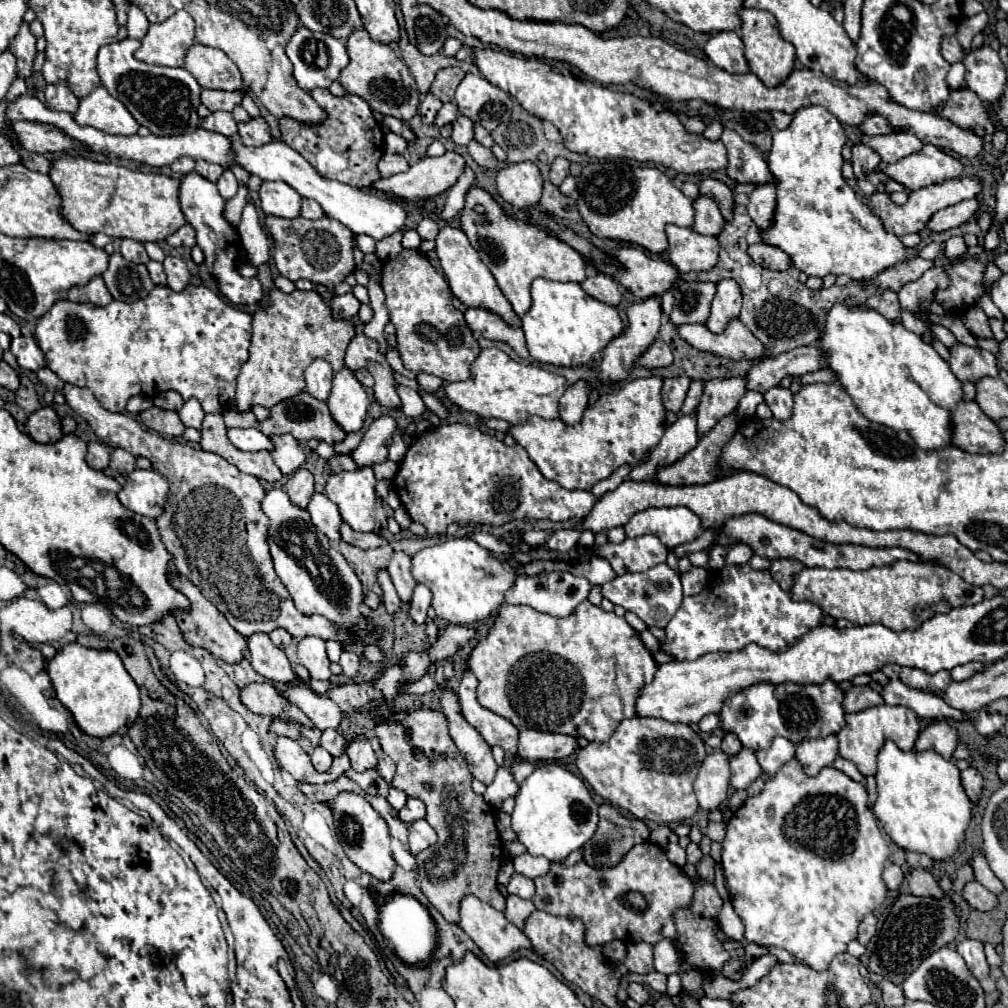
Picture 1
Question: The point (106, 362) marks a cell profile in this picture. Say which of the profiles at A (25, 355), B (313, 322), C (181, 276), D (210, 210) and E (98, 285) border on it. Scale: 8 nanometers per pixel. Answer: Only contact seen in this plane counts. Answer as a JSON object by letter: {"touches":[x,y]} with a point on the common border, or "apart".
{"A":{"touches":[40,348]},"B":{"touches":[246,360]},"C":{"touches":[174,289]},"D":{"touches":[225,297]},"E":{"touches":[96,304]}}

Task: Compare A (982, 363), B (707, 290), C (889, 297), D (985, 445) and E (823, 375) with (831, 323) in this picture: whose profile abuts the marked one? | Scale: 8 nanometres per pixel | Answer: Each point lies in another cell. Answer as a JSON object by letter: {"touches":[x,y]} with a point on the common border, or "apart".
{"A":{"touches":[953,373]},"B":"apart","C":{"touches":[881,313]},"D":{"touches":[950,421]},"E":{"touches":[832,371]}}

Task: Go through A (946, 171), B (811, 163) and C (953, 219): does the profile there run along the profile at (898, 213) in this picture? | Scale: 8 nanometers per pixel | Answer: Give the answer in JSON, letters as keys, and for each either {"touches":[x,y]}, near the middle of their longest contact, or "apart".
{"A":{"touches":[934,183]},"B":{"touches":[880,220]},"C":{"touches":[946,207]}}

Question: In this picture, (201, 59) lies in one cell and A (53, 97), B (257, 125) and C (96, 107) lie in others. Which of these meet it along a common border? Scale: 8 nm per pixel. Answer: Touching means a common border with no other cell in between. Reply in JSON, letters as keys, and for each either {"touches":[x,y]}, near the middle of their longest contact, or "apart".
{"A":"apart","B":"apart","C":"apart"}

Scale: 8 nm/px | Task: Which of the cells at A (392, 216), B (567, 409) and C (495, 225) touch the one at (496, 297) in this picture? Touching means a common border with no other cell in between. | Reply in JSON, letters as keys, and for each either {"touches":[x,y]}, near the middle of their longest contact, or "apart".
{"A":"apart","B":"apart","C":{"touches":[490,272]}}

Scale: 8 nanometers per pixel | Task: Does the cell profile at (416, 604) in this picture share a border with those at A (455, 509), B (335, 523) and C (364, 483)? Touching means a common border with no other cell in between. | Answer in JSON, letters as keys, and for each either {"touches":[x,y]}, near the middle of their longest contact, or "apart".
{"A":"apart","B":"apart","C":"apart"}

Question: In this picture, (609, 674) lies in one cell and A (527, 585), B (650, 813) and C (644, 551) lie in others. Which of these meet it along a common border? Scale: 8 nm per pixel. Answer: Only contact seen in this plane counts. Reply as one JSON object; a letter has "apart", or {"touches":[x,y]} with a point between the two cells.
{"A":{"touches":[545,611]},"B":{"touches":[610,736]},"C":"apart"}

